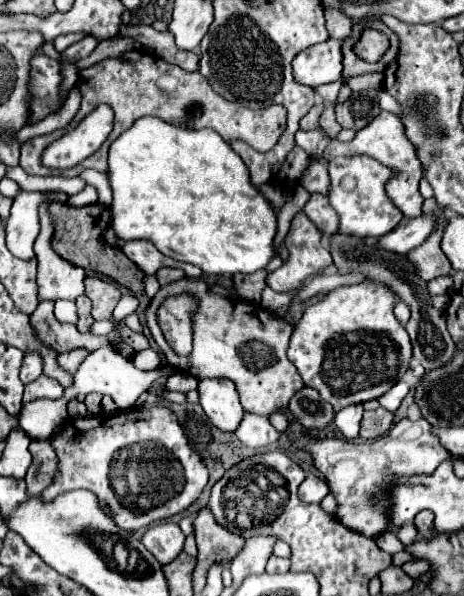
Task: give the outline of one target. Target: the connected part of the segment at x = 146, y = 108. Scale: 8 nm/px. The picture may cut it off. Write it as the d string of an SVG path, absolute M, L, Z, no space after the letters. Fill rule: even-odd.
M138 49L126 51L118 57L108 57L88 69L82 69L76 87L80 89L82 103L80 103L80 111L76 113L76 117L68 123L68 129L70 129L70 125L76 125L82 117L86 117L86 113L90 113L100 103L108 103L114 109L116 121L114 121L114 131L102 143L102 147L92 157L82 161L78 167L68 169L68 171L58 171L60 177L78 177L84 169L96 169L100 173L108 173L110 143L120 133L124 133L128 127L132 127L132 123L136 119L146 117L146 115L158 117L162 121L168 121L176 127L186 127L186 129L206 129L208 127L208 129L214 129L216 133L220 133L224 141L240 139L240 141L246 141L248 145L252 145L256 151L272 149L276 145L276 141L280 139L282 131L286 129L286 109L282 105L270 105L266 109L252 111L238 103L226 101L224 97L220 97L218 93L212 91L212 87L200 73L186 73L178 65L170 65L170 63L162 61L158 55L148 53L148 51L138 51ZM166 73L174 75L178 79L176 89L170 93L162 91L156 85L158 77L166 75Z

